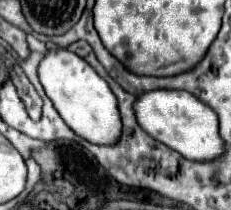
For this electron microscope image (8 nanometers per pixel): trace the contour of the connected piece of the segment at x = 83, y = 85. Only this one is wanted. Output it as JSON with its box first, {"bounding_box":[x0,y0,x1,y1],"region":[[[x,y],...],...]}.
{"bounding_box":[39,50,123,146],"region":[[[51,50],[39,64],[39,80],[59,116],[77,136],[99,146],[113,146],[119,142],[123,124],[117,98],[109,84],[83,58],[67,50]]]}

